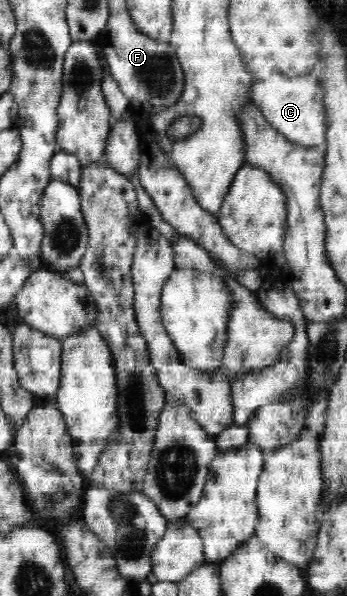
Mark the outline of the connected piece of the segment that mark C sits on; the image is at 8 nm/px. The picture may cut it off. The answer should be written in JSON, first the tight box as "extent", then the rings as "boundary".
{"extent":[250,69,327,148],"boundary":[[[292,69],[286,74],[270,76],[268,80],[254,83],[250,90],[252,100],[264,118],[280,134],[290,142],[310,148],[324,148],[326,142],[327,121],[325,120],[325,107],[323,106],[324,93],[321,92],[317,75],[305,74],[304,77],[295,74]]]}

